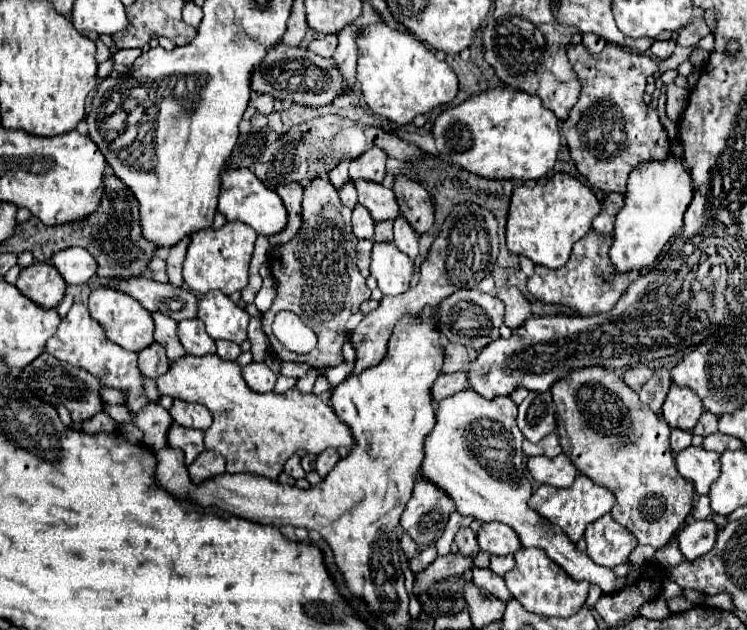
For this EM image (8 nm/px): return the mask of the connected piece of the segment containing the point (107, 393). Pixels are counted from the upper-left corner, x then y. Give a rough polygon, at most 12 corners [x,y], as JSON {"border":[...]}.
{"border":[[100,387],[104,403],[124,403],[124,393],[110,387]]}

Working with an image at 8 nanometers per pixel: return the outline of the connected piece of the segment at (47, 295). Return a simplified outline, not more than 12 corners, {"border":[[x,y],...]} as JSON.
{"border":[[50,263],[22,269],[16,287],[42,309],[58,307],[66,281]]}

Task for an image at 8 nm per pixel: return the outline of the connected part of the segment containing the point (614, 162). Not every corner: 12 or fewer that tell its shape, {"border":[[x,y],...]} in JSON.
{"border":[[582,43],[566,55],[582,83],[562,125],[570,157],[604,193],[664,161],[670,139],[644,103],[668,61]]}

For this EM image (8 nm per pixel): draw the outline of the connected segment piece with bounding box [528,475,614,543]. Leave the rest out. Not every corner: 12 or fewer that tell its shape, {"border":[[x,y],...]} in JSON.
{"border":[[578,475],[570,489],[540,485],[528,505],[578,543],[610,513],[614,493]]}

